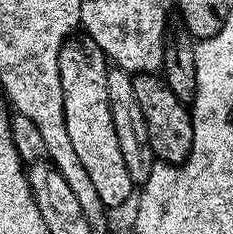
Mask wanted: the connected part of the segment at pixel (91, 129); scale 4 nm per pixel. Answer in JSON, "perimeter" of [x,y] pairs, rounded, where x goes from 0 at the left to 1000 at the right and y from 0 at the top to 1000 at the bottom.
{"perimeter":[[[365,145],[296,154],[258,214],[258,350],[275,402],[275,504],[292,521],[292,590],[309,590],[309,624],[343,675],[361,726],[378,726],[395,761],[412,829],[429,829],[429,863],[446,863],[459,897],[506,889],[541,850],[571,842],[584,791],[567,744],[549,744],[549,705],[532,692],[532,658],[515,658],[515,607],[498,590],[498,538],[481,538],[481,470],[464,453],[464,261],[455,235]]]}

